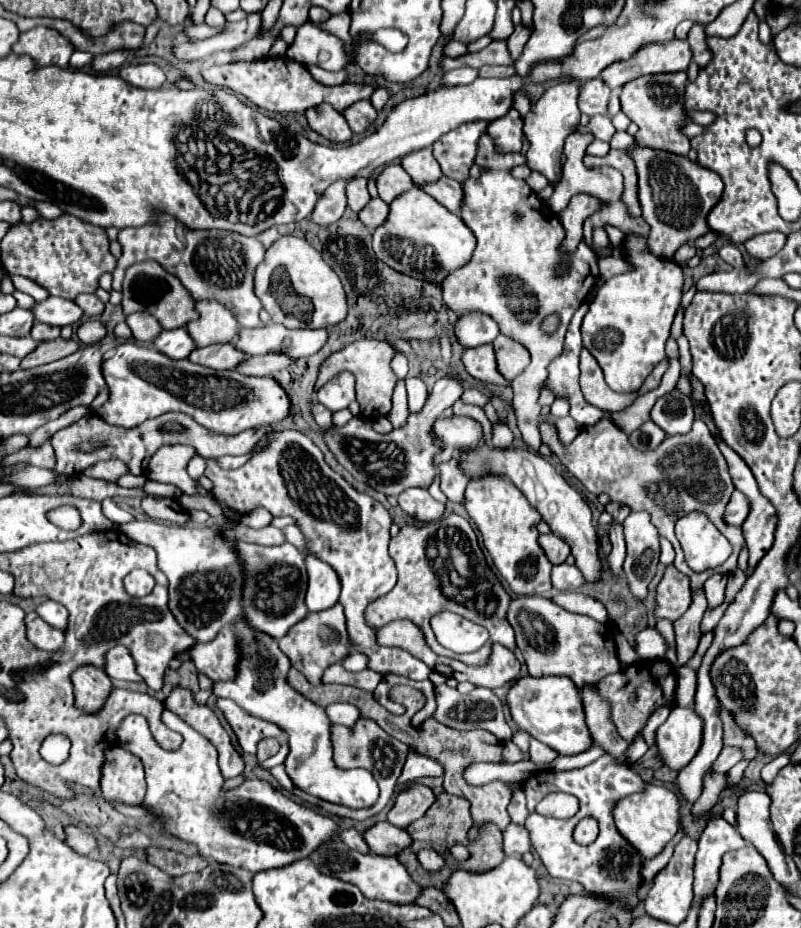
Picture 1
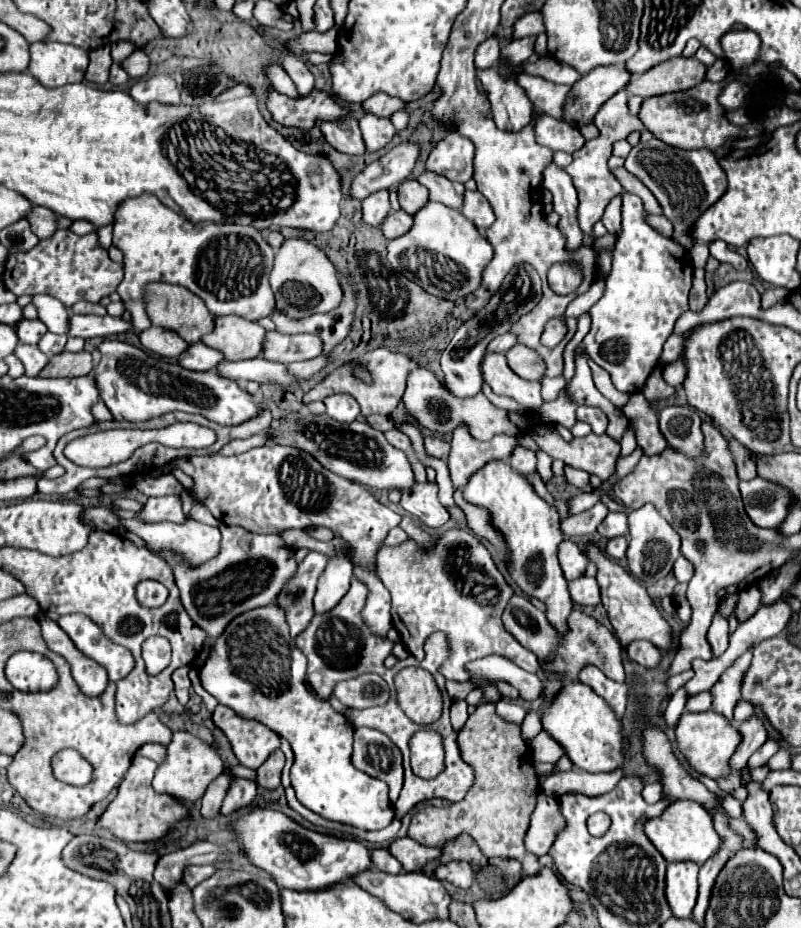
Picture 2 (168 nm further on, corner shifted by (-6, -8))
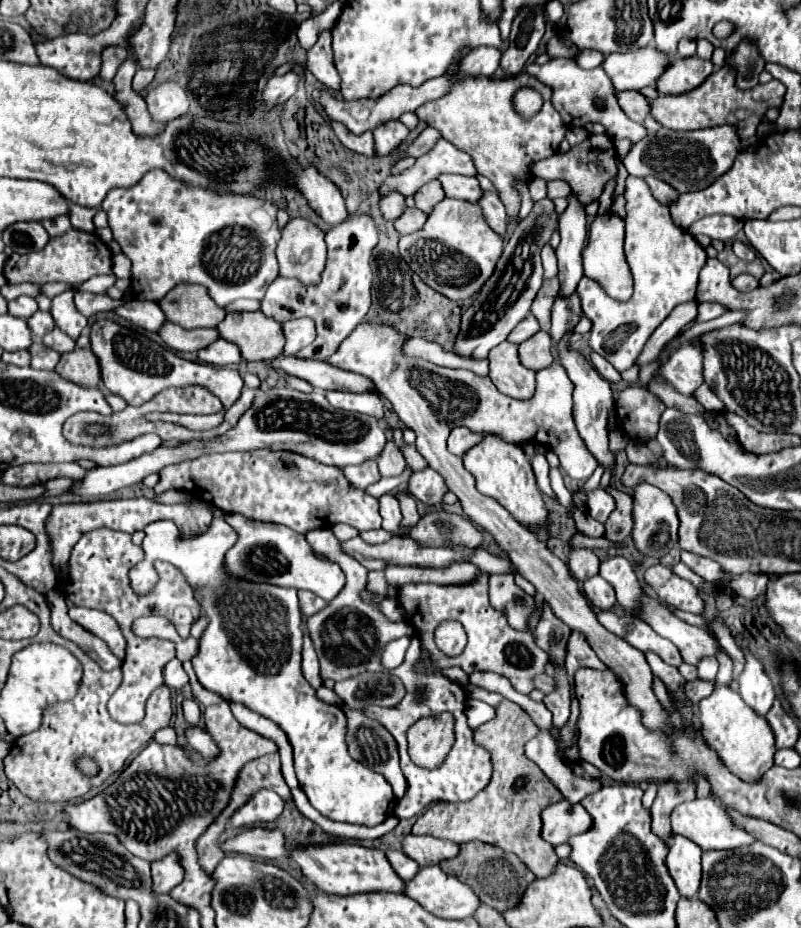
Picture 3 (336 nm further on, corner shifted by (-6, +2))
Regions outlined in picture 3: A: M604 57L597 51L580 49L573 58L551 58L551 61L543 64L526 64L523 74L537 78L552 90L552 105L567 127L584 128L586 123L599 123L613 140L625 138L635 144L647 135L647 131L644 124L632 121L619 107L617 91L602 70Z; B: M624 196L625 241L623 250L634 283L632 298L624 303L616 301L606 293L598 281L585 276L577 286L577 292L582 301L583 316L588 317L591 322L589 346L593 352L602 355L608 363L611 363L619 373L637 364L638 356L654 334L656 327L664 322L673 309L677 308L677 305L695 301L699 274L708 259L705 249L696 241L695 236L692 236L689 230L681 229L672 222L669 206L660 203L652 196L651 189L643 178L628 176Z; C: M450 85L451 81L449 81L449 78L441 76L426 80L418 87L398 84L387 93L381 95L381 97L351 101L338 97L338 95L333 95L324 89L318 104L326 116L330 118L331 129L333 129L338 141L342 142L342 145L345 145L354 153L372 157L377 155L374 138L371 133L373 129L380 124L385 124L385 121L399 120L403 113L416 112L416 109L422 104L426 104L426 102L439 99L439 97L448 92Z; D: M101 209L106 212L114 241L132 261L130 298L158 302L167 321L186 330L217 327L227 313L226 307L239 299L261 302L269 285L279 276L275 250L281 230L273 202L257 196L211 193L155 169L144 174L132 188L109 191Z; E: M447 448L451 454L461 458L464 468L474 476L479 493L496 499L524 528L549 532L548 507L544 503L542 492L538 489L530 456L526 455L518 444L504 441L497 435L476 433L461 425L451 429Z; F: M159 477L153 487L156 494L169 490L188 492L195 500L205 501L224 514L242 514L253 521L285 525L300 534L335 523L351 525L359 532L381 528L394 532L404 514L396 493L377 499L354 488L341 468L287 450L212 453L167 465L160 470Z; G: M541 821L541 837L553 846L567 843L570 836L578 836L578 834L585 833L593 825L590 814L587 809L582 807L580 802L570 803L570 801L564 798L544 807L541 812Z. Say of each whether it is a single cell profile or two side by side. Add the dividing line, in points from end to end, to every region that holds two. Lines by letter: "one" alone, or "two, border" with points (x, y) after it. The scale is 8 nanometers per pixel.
A: two, border (572, 59), (585, 69), (600, 66)
B: one
C: two, border (330, 120), (340, 121), (355, 133), (370, 132)
D: two, border (156, 301), (176, 284), (191, 282), (201, 284), (206, 289), (208, 295), (225, 310)
E: two, border (485, 435), (472, 446), (460, 457)
F: two, border (379, 499), (378, 512), (382, 520), (380, 523), (381, 527)
G: one

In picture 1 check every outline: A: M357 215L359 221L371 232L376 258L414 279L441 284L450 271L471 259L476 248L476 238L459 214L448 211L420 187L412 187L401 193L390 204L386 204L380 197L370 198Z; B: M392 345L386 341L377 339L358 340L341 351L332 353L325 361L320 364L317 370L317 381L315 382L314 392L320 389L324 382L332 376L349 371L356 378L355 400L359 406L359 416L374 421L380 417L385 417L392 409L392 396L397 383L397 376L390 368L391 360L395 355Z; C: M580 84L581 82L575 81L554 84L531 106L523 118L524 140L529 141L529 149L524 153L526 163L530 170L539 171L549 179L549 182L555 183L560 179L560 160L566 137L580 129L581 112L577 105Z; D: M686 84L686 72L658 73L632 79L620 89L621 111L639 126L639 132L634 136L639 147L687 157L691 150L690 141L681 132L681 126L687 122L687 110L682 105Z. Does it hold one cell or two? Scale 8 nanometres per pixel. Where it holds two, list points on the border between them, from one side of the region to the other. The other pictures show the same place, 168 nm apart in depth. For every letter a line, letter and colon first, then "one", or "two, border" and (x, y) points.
A: two, border (389, 204), (385, 218), (371, 232)
B: one
C: one
D: one

